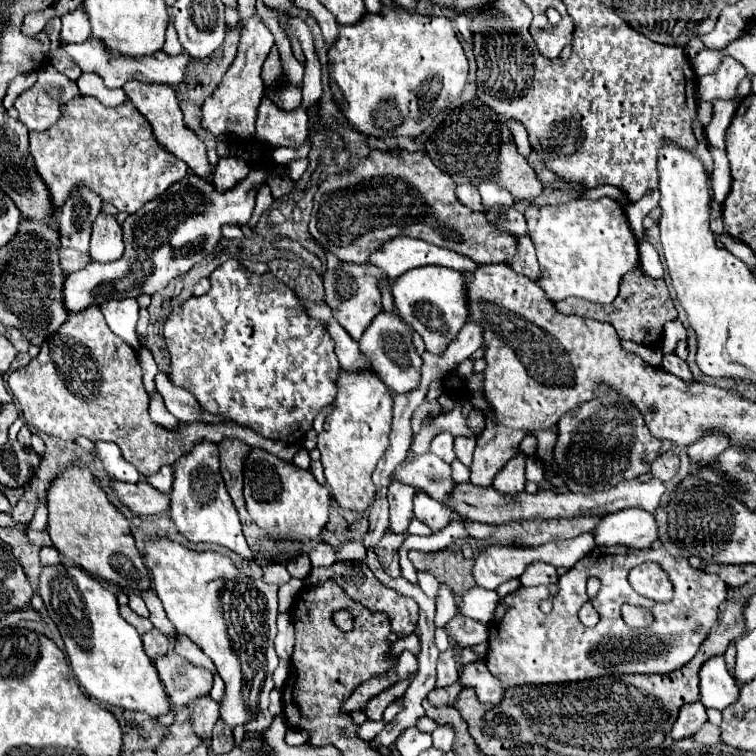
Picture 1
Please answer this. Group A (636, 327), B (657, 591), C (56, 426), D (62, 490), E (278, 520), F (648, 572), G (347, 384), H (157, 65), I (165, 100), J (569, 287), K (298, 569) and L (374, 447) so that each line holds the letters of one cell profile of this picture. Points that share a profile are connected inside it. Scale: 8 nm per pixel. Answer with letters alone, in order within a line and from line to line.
A
B F
C
D
E
G L
H
I
J
K

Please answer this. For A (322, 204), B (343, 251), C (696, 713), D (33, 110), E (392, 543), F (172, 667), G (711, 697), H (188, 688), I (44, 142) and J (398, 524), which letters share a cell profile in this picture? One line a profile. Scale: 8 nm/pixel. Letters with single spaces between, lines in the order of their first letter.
A B
C
D
E
F H
G
I
J

